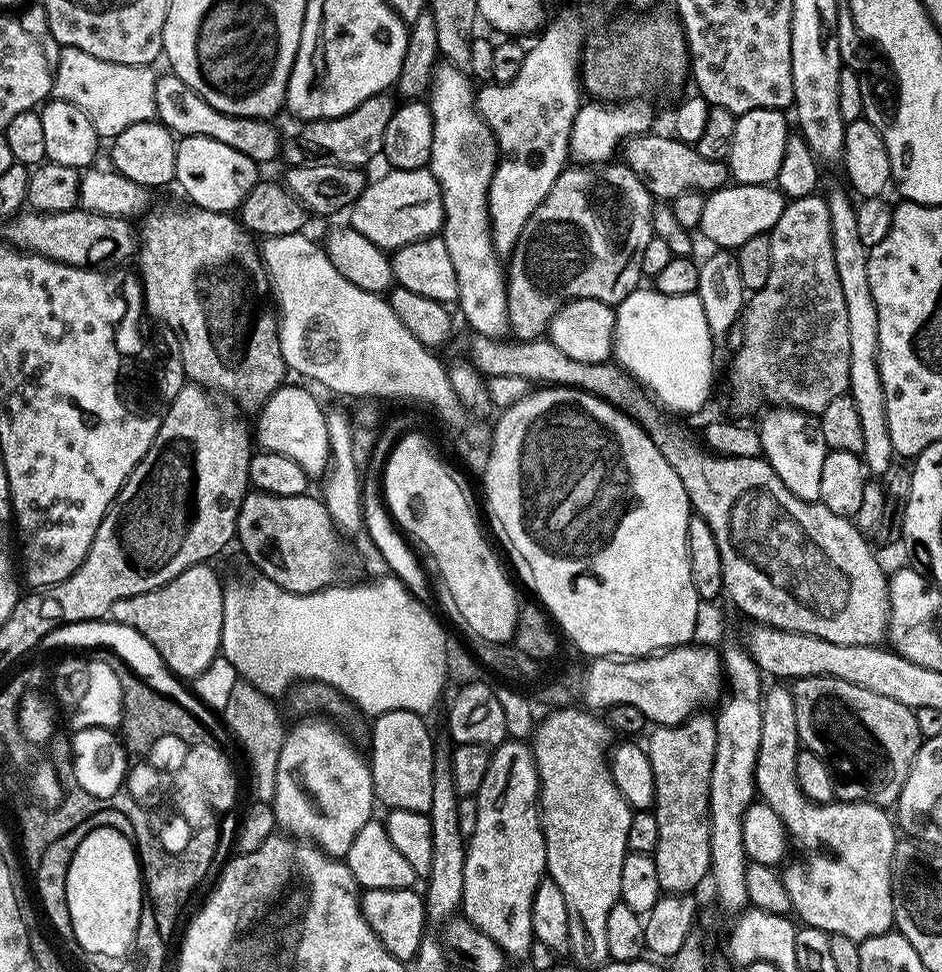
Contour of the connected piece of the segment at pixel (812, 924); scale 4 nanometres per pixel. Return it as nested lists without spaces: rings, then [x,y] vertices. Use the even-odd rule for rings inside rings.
[[[772,682],[763,689],[760,709],[762,710],[762,742],[758,742],[758,760],[756,762],[756,791],[759,799],[770,806],[774,814],[782,818],[784,828],[788,832],[788,839],[791,847],[800,852],[804,852],[804,860],[796,860],[788,869],[783,869],[782,879],[784,889],[792,903],[792,912],[800,915],[799,923],[809,928],[817,928],[829,934],[837,932],[846,938],[854,941],[862,941],[866,938],[874,938],[878,934],[886,934],[894,928],[894,902],[892,901],[892,859],[896,853],[896,842],[898,839],[898,828],[893,817],[877,804],[846,804],[843,802],[833,802],[830,804],[815,804],[798,786],[798,774],[796,773],[796,759],[802,750],[800,735],[796,729],[796,700],[792,696],[791,687],[784,682]]]

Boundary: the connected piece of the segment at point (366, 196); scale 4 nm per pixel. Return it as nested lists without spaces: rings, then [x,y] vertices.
[[[428,168],[388,170],[385,176],[373,179],[353,202],[350,226],[370,242],[385,250],[395,250],[410,242],[435,236],[444,226],[444,203],[438,182]]]

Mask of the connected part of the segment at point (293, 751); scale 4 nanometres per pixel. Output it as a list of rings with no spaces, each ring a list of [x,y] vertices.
[[[304,718],[301,724],[287,729],[282,750],[278,754],[278,770],[276,771],[276,792],[270,801],[276,823],[285,833],[297,838],[311,840],[317,848],[321,848],[329,856],[347,857],[350,842],[358,838],[358,830],[373,819],[372,807],[377,807],[376,791],[372,789],[372,770],[367,759],[356,753],[354,745],[340,728],[335,728],[328,720],[320,718]]]

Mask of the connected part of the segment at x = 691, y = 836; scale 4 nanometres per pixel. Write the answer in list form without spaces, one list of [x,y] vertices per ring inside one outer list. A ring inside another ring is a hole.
[[[697,714],[681,724],[661,724],[647,733],[646,751],[650,770],[654,770],[654,811],[658,818],[658,846],[654,853],[658,870],[658,886],[664,894],[692,894],[703,880],[709,879],[712,870],[710,858],[710,770],[714,770],[716,721],[711,715]]]

